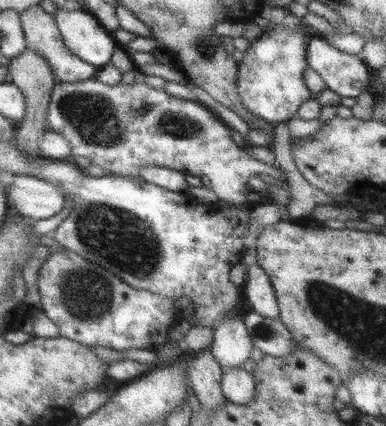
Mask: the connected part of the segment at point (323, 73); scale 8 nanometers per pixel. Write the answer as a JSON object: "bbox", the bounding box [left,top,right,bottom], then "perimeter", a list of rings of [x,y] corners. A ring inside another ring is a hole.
{"bbox":[306,34,370,98],"perimeter":[[[314,34],[306,46],[307,66],[319,75],[325,88],[340,98],[355,98],[368,91],[370,69],[357,55],[344,53]]]}

